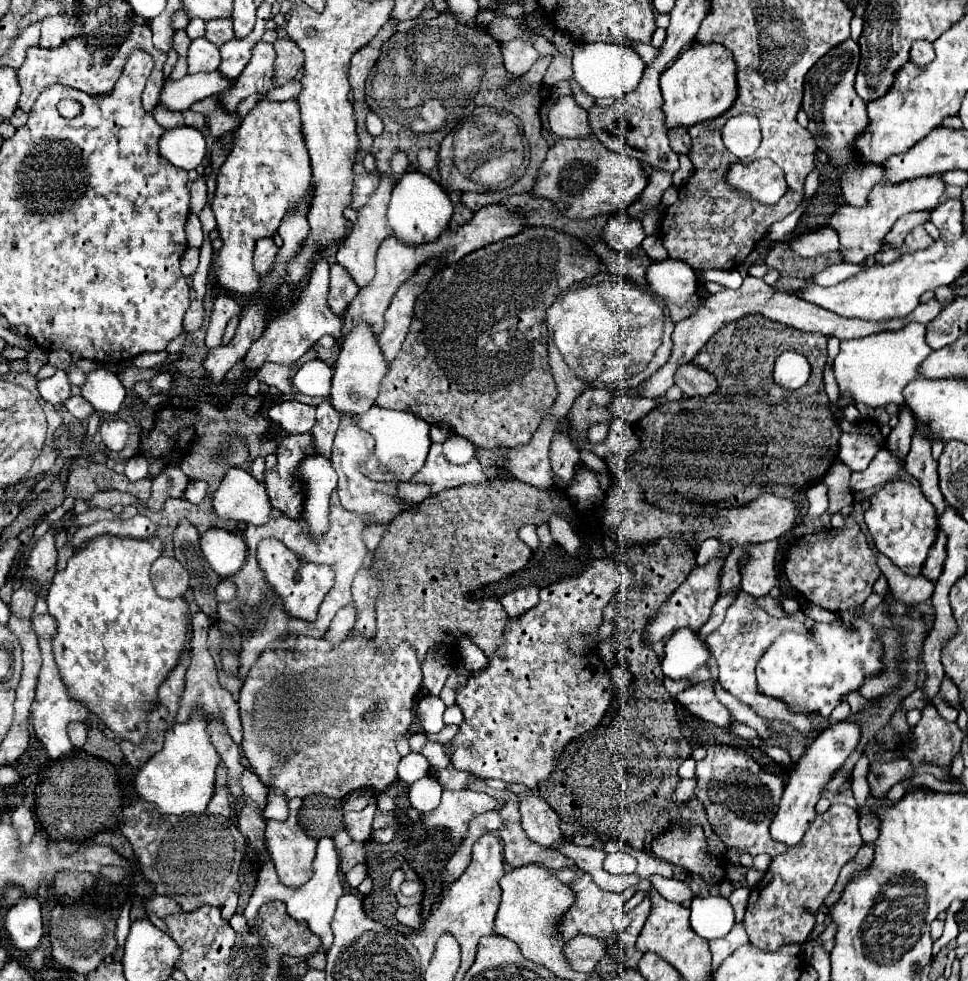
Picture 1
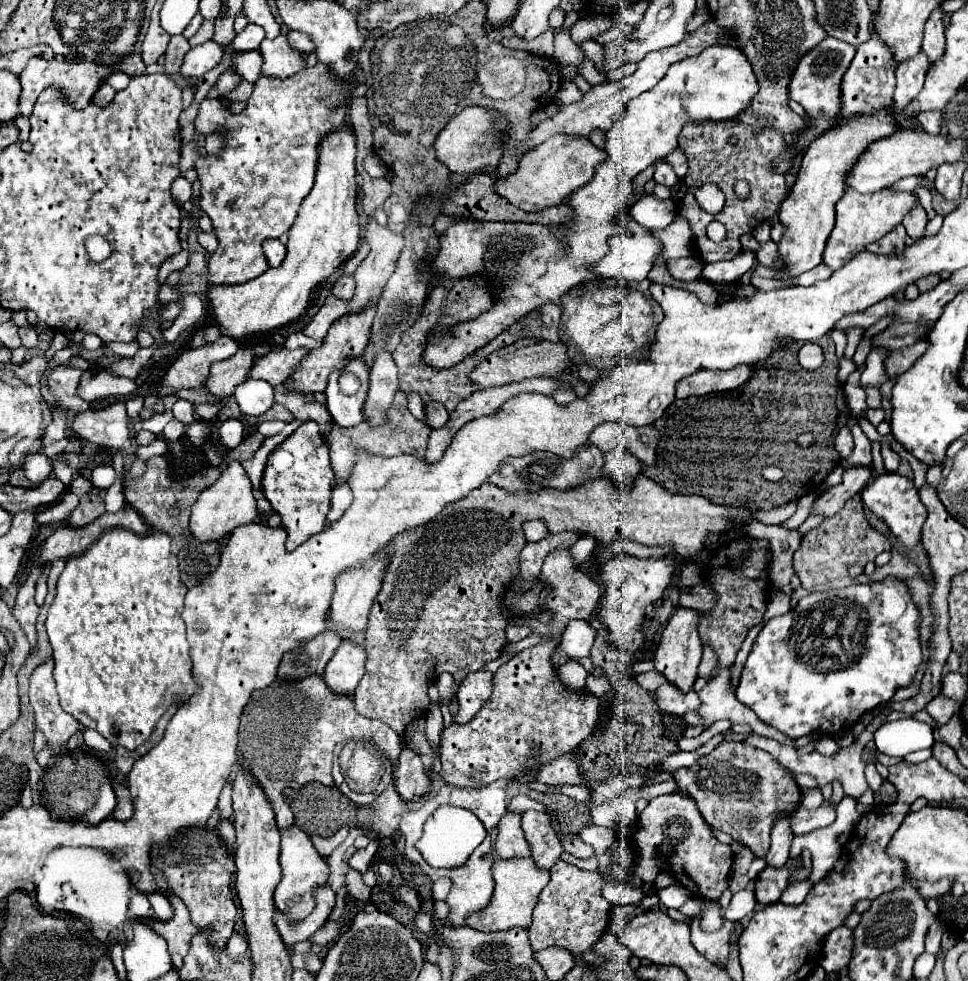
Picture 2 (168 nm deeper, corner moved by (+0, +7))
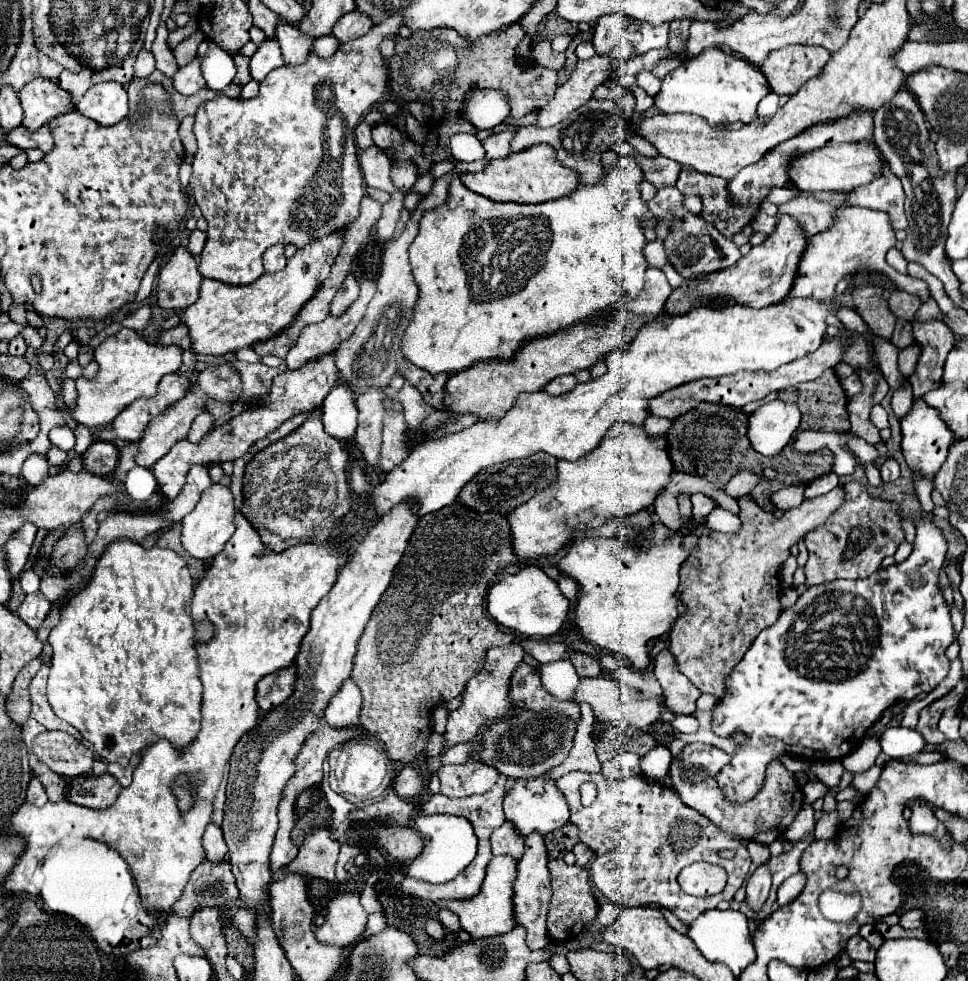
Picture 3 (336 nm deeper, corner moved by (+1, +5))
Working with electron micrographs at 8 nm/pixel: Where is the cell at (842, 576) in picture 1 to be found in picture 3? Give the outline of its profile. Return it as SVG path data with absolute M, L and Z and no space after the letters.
M848 481L842 489L844 503L826 519L822 527L816 527L804 537L808 549L808 561L804 565L808 585L834 579L864 579L882 565L884 557L894 555L896 547L904 541L898 503L870 497L866 487L858 481Z

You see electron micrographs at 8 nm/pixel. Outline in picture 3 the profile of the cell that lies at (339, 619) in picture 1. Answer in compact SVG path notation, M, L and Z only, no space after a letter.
M294 665L262 677L256 685L256 703L262 711L270 711L290 697L294 691Z

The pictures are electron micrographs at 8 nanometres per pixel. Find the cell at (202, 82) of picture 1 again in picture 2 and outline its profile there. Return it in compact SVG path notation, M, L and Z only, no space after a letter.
M259 51L235 53L231 57L231 69L249 83L255 83L259 77Z

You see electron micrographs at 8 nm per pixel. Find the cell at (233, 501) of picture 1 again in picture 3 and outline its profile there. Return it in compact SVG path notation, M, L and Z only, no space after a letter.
M212 485L210 489L206 489L198 501L198 505L194 507L194 511L190 511L184 519L182 519L182 545L184 549L194 557L194 559L202 559L208 561L212 557L216 557L224 545L228 543L228 539L234 533L234 515L236 515L236 507L234 507L234 497L230 493L228 487L224 485Z

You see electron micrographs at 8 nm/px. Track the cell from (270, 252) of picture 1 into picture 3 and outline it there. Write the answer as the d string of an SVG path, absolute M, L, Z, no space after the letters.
M274 245L264 251L264 269L266 273L276 273L286 267L286 257L284 257L284 247Z

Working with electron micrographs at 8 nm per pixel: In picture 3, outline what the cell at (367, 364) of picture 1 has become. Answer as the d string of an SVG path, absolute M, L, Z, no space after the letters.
M338 383L322 403L322 423L328 435L336 439L350 439L356 431L356 405L354 391Z

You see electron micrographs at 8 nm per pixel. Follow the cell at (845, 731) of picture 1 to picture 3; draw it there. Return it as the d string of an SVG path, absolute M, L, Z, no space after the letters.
M766 865L758 867L756 873L748 879L748 885L746 885L746 903L752 907L754 913L758 913L762 909L762 905L766 903L768 899L768 891L770 891L770 871Z

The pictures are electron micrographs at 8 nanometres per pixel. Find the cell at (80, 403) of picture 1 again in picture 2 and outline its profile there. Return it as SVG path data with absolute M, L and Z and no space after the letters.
M89 369L83 373L77 395L83 397L85 401L95 401L95 399L105 399L105 397L125 397L125 395L135 395L139 393L139 385L131 379L109 375L103 369Z

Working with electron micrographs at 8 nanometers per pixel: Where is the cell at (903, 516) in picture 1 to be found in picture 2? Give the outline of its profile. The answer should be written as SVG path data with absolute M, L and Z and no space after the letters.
M885 473L885 475L873 479L861 491L861 497L863 497L865 507L889 527L889 531L895 535L895 539L903 547L913 549L921 541L921 529L923 529L923 523L927 519L927 509L921 503L919 491L909 477L903 477L899 473Z

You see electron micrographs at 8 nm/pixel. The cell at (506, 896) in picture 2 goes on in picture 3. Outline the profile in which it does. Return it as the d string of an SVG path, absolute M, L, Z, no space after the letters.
M492 857L486 869L486 877L482 881L482 889L478 895L470 899L438 899L436 905L440 909L448 909L460 917L460 925L474 939L504 935L514 929L514 911L510 911L512 903L512 883L516 875L516 861L510 857Z

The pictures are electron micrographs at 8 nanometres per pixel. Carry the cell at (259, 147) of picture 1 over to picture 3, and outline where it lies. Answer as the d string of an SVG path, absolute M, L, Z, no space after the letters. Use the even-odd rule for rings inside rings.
M392 15L392 17L384 19L382 23L374 25L364 37L342 43L330 59L320 59L316 53L310 53L308 59L302 65L288 65L288 67L284 65L284 67L278 67L278 69L270 71L266 75L266 79L260 83L258 95L252 97L252 99L232 99L232 97L226 97L226 95L218 95L212 101L202 103L198 107L196 123L194 123L194 135L198 139L198 151L196 151L194 161L192 161L194 173L190 177L190 191L194 195L196 205L202 209L204 219L208 221L208 229L206 229L208 239L206 239L206 245L200 253L200 267L198 267L202 277L216 279L216 281L222 281L226 285L248 285L248 283L256 281L260 275L264 275L262 253L268 247L278 245L278 243L280 245L290 243L296 249L300 249L300 247L316 241L320 237L344 231L358 217L360 199L364 197L364 175L362 175L362 169L360 169L360 163L358 163L358 149L354 145L354 129L356 129L360 117L364 115L364 111L366 109L370 111L374 107L374 103L378 103L388 93L388 85L386 85L388 83L388 67L386 67L386 59L380 55L380 43L386 37L396 37L398 29L404 25L402 21L404 19L398 17L398 15ZM320 165L322 165L322 185L312 185L316 181L316 173L318 173Z

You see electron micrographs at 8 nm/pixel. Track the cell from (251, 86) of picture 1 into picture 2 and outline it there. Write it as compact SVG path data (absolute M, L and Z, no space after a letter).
M281 33L277 39L263 39L259 53L263 57L261 75L273 79L285 79L303 69L301 53L295 53L287 45L287 35Z

